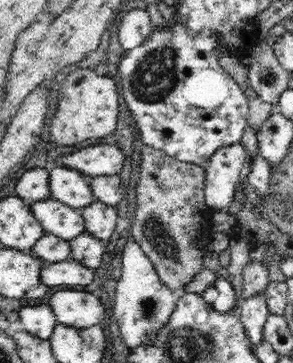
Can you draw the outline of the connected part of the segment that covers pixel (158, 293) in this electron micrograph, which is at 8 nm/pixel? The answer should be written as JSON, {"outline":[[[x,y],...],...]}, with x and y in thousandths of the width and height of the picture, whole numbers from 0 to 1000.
{"outline":[[[454,656],[427,669],[413,708],[413,769],[392,804],[386,876],[437,956],[461,956],[495,939],[522,939],[536,906],[563,895],[597,846],[597,829],[628,810],[628,793],[580,796],[549,777],[543,755],[509,705]]]}

